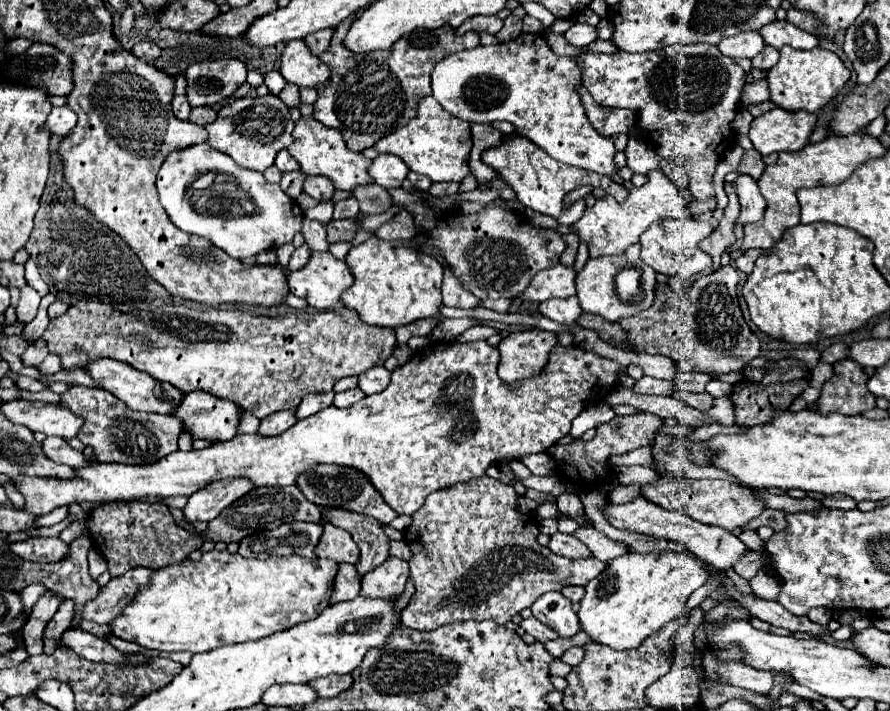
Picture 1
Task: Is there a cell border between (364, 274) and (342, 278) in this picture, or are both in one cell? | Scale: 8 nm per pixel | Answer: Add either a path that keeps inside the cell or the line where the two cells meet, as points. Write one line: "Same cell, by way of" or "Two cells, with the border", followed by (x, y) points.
Two cells, with the border (340, 305), (341, 295), (355, 282), (353, 272), (344, 260)

